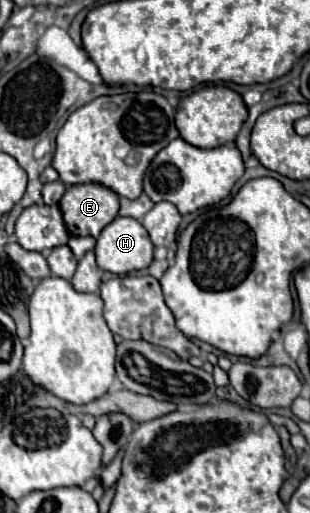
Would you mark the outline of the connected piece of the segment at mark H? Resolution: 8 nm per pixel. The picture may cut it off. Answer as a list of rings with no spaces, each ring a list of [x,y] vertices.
[[[116,217],[108,223],[94,247],[98,267],[116,275],[146,269],[152,263],[152,251],[146,229],[132,217]]]

